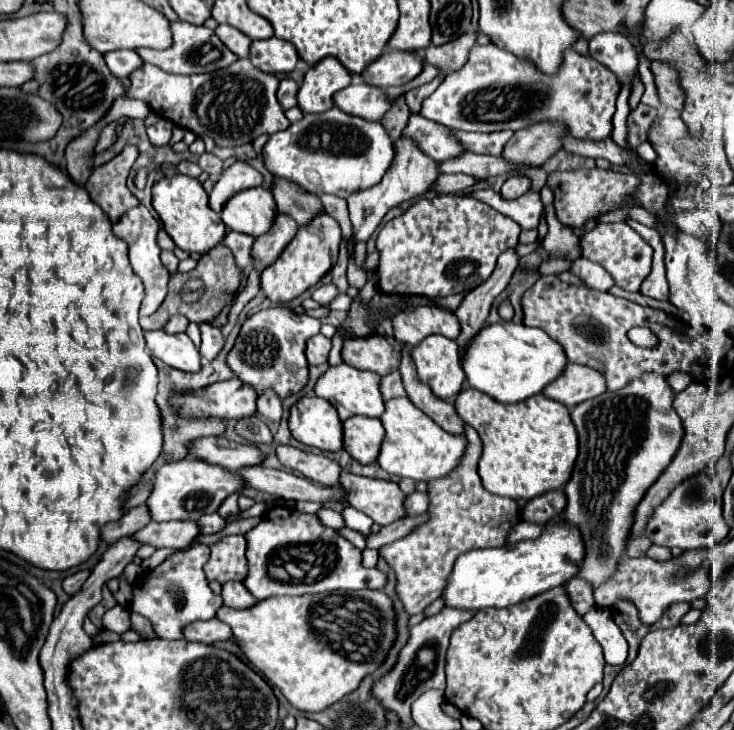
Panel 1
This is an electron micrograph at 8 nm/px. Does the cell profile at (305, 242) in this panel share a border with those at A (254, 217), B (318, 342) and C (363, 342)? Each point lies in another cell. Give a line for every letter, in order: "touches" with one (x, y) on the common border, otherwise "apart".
A: apart
B: apart
C: apart

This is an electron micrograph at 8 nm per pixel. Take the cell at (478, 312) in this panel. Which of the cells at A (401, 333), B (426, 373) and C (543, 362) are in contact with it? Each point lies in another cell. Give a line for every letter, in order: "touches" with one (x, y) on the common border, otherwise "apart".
A: touches (459, 325)
B: touches (457, 347)
C: touches (472, 339)

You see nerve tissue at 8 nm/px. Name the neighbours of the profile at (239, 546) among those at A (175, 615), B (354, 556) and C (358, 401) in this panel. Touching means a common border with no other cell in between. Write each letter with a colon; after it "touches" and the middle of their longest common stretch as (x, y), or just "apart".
A: touches (205, 564)
B: touches (245, 556)
C: apart

